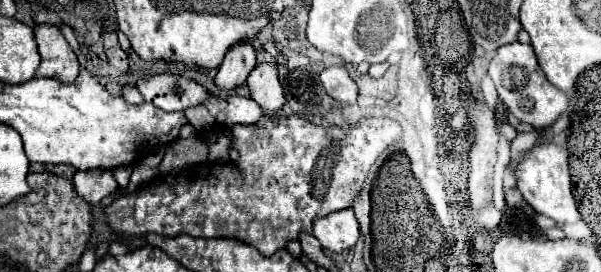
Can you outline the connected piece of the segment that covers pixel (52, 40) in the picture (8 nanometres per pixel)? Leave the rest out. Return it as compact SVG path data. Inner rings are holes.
M38 25L34 33L42 57L36 77L50 77L62 83L74 83L80 73L80 63L64 35L50 25Z

